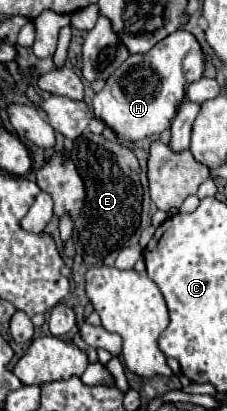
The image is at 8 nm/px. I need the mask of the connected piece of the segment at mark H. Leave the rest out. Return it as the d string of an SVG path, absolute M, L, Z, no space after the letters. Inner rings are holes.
M184 29L168 35L164 41L160 41L154 49L150 49L146 55L130 55L106 81L104 89L100 93L94 95L92 99L92 111L96 115L96 119L104 121L116 135L120 141L130 141L130 143L138 143L142 139L160 135L162 131L170 129L170 123L180 107L180 103L184 101L186 95L186 85L190 85L192 81L198 81L202 77L204 71L204 53L196 41L196 37Z

